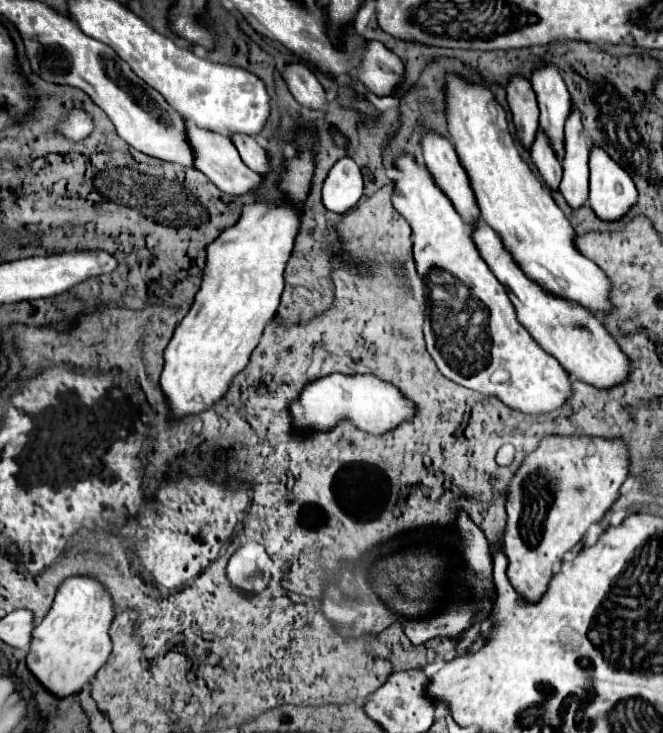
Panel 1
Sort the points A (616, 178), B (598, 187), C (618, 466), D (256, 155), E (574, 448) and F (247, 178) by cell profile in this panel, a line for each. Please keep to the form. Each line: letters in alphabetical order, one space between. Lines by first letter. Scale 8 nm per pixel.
A B
C E
D
F

